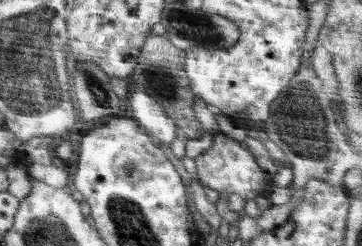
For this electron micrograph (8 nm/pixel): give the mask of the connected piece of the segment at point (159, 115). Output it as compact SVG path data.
M143 87L142 89L131 89L130 93L132 95L128 96L127 101L134 113L134 119L146 131L150 131L150 135L154 135L156 140L164 145L172 143L177 138L177 124L169 115L166 115L159 100L152 99Z

